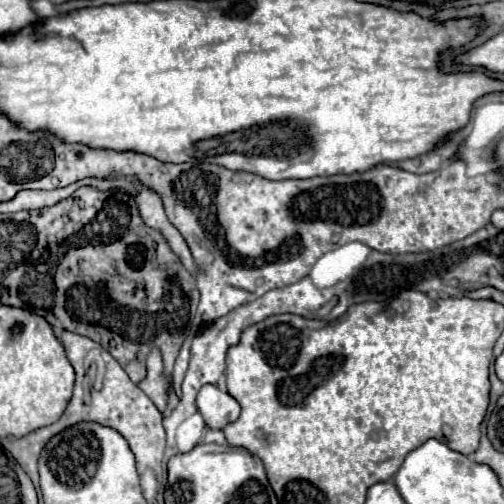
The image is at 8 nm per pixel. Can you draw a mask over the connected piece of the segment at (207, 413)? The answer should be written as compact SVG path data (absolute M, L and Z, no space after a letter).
M204 385L198 393L196 405L206 425L212 429L224 429L240 415L238 401L230 397L226 391L222 391L218 385Z

